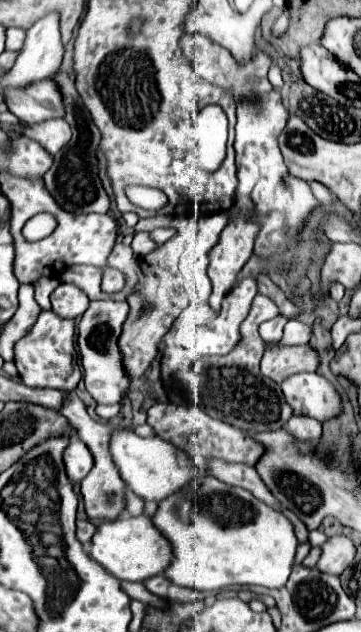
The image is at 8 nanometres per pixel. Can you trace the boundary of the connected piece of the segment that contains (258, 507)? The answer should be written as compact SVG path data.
M209 476L199 488L185 488L183 492L175 492L175 496L169 496L169 500L163 500L163 504L159 504L157 514L153 516L153 524L171 540L173 544L173 552L175 552L175 560L171 562L171 566L165 570L165 576L177 584L177 586L187 586L193 590L219 590L223 586L265 586L265 588L283 588L283 584L287 584L293 564L295 564L295 552L297 552L297 536L293 530L293 524L275 508L267 506L263 500L257 500L251 492L243 490L243 488L235 488L235 486L227 486L223 482L219 482L217 478Z

